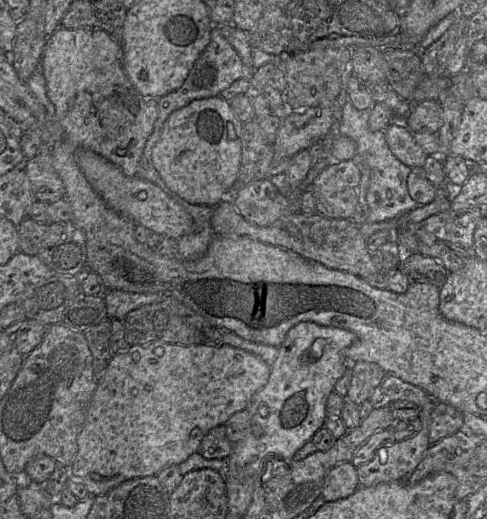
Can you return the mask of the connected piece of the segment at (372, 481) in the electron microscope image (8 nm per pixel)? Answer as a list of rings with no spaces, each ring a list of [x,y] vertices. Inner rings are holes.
[[[437,401],[421,407],[419,419],[421,429],[413,437],[380,447],[374,457],[357,468],[360,486],[368,487],[380,483],[405,480],[418,466],[427,449],[431,414]]]

